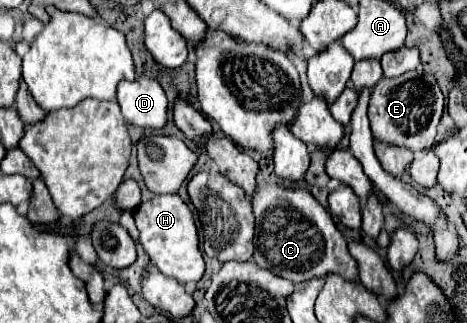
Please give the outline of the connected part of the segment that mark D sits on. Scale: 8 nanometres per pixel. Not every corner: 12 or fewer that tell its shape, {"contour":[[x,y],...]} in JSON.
{"contour":[[153,78],[123,80],[117,100],[127,122],[163,128],[167,96]]}

